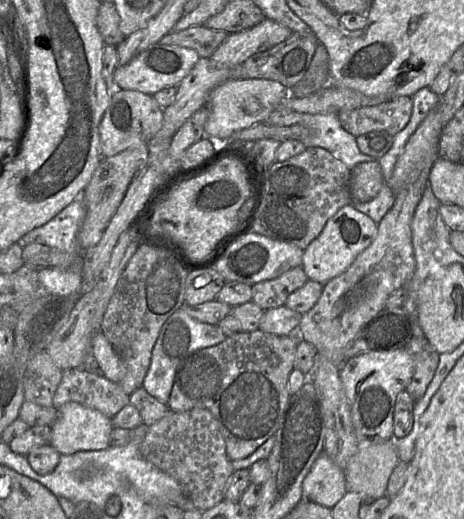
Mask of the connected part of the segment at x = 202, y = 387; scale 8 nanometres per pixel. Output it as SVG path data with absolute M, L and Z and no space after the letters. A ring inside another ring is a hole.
M256 329L251 332L238 332L235 335L227 337L225 341L217 345L202 348L192 354L187 355L178 365L176 370L173 387L168 400L168 407L170 411L186 412L194 408L203 408L209 410L219 422L221 432L225 439L227 455L229 459L233 462L249 457L271 436L275 435L280 427L282 418L284 417L290 399L289 376L293 369L295 369L294 364L296 349L299 341L300 339L295 334L278 336L264 332L260 329Z

